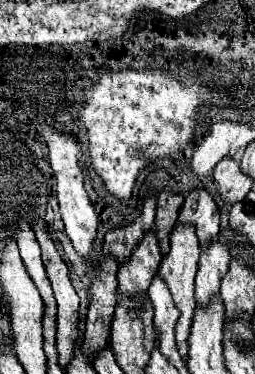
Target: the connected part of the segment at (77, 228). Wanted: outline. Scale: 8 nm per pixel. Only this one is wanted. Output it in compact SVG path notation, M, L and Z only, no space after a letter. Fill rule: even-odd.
M38 126L38 132L48 142L48 148L50 148L50 164L52 164L52 170L54 170L54 176L56 176L56 182L58 182L56 192L58 192L60 214L62 214L62 220L64 220L64 226L66 226L66 234L72 240L72 246L76 248L76 252L82 258L88 260L92 246L94 246L94 238L96 238L98 216L96 216L92 202L90 202L90 198L84 190L84 176L82 176L82 170L80 170L78 158L76 158L76 154L78 154L76 142L74 142L74 138L60 134L60 132L52 130L50 126Z

